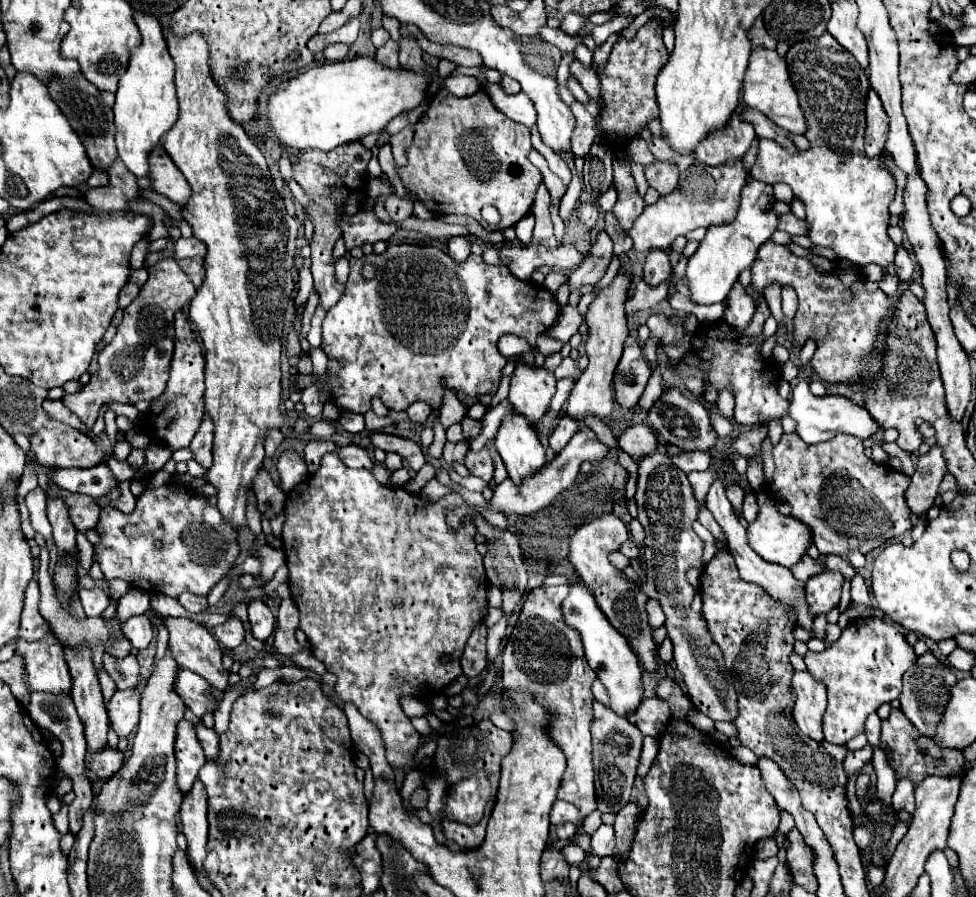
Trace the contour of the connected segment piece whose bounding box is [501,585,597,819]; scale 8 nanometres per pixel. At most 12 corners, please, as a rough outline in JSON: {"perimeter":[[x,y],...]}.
{"perimeter":[[535,587],[503,649],[503,687],[551,711],[557,799],[597,809],[595,671],[565,625],[569,587]]}

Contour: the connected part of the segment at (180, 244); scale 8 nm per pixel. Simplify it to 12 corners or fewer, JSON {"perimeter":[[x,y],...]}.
{"perimeter":[[195,237],[175,241],[175,259],[203,257],[207,247]]}

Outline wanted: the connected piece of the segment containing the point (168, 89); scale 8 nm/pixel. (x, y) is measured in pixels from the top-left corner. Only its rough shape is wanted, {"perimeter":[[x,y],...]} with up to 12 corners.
{"perimeter":[[133,13],[113,105],[115,145],[143,177],[179,115],[175,63],[159,19]]}

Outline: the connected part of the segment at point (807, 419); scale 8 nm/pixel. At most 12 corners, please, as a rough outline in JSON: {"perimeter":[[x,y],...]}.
{"perimeter":[[793,389],[789,415],[807,443],[839,433],[865,441],[881,429],[843,395],[815,397]]}

